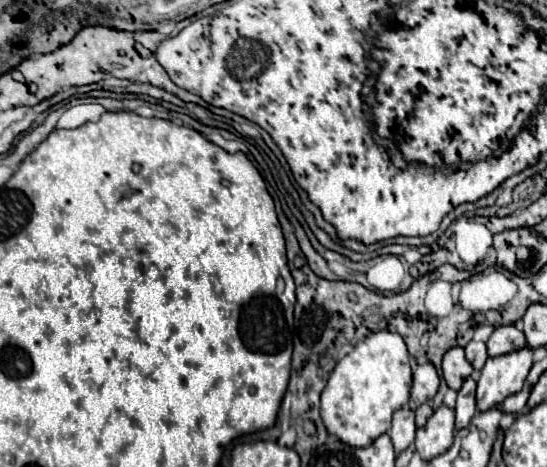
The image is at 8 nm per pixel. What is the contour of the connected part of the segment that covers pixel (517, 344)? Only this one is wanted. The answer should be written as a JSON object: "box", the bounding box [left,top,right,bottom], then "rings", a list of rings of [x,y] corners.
{"box":[487,324,527,356],"rings":[[[509,324],[509,326],[495,328],[493,336],[487,342],[487,352],[489,352],[489,356],[501,356],[501,354],[521,350],[525,346],[527,346],[525,334],[521,330],[517,330],[513,324]]]}

